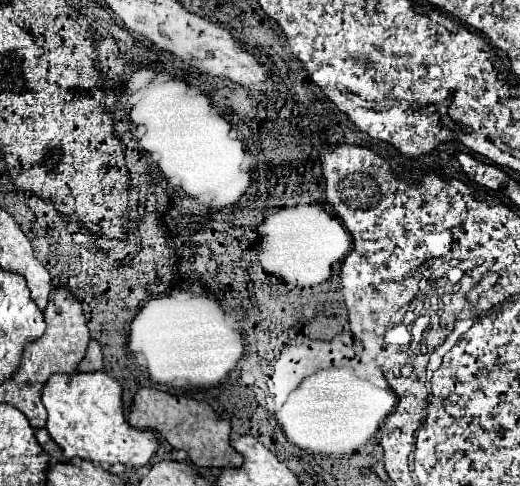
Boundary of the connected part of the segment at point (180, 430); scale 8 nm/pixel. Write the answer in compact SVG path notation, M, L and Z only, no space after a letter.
M138 388L128 412L128 424L134 428L156 430L170 446L186 450L188 458L196 466L240 466L242 456L230 446L230 424L216 418L214 410L206 402L198 402L184 396L172 396L154 388Z

